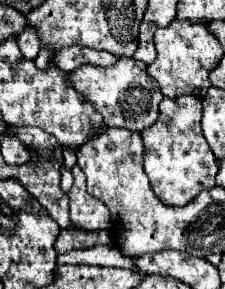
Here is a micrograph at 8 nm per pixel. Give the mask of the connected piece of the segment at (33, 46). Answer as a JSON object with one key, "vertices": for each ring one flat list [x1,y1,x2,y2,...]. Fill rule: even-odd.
{"vertices":[[28,23,26,29,20,35,16,35,16,41,18,41,20,51,24,53,24,57,28,57,28,59,34,61,36,55,38,55,38,51,40,51,40,39,38,39,36,29]]}

